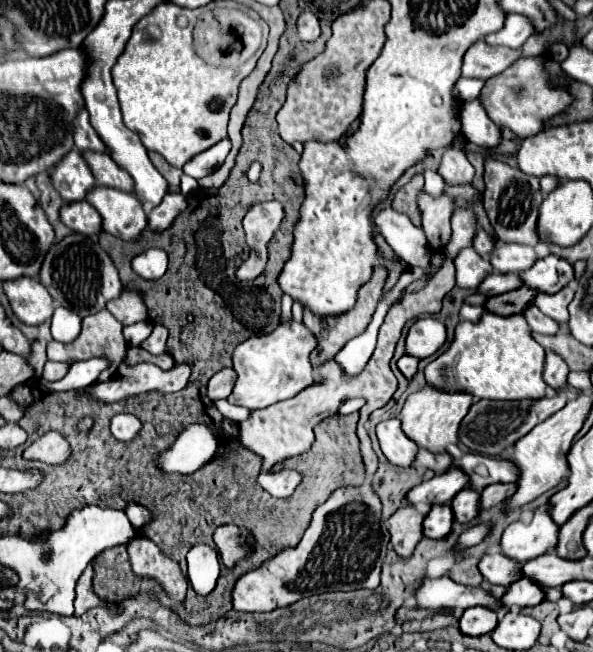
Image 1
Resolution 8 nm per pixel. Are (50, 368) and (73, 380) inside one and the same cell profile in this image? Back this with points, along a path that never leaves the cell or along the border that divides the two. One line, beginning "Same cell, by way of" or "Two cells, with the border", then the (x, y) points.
Two cells, with the border (39, 377), (44, 379), (44, 381), (59, 381), (67, 375), (69, 371), (69, 366)

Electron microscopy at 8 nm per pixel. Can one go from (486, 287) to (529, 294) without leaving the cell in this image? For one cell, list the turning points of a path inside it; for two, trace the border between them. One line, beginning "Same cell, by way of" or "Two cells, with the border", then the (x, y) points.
Two cells, with the border (489, 298), (496, 295), (503, 295), (504, 293), (509, 293), (510, 291), (515, 291), (516, 289), (521, 289), (523, 286), (525, 286)

